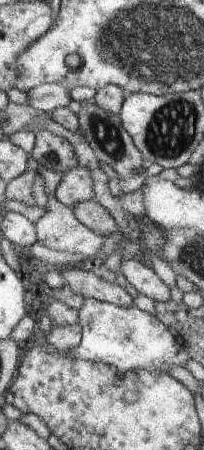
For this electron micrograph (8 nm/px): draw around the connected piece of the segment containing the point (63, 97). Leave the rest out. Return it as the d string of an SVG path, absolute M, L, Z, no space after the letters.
M44 82L27 92L29 104L43 112L52 113L55 109L72 103L72 92L62 84Z

